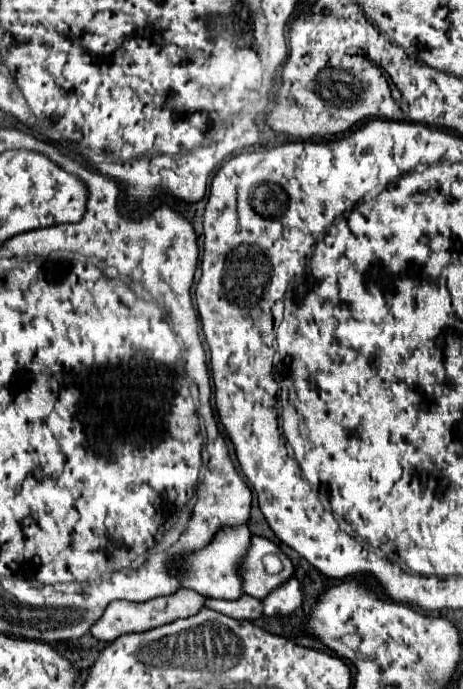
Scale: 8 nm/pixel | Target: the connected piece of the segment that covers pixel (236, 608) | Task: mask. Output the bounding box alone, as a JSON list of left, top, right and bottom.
[206,594,264,620]

